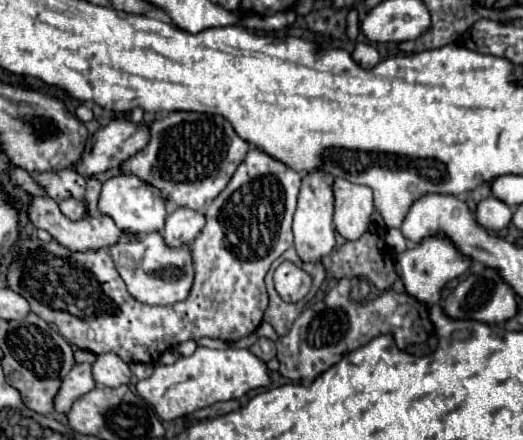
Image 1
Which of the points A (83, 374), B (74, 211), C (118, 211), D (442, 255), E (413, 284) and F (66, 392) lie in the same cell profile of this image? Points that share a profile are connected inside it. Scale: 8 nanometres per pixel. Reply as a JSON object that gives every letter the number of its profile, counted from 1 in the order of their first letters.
{"A":1,"B":2,"C":3,"D":4,"E":4,"F":1}

